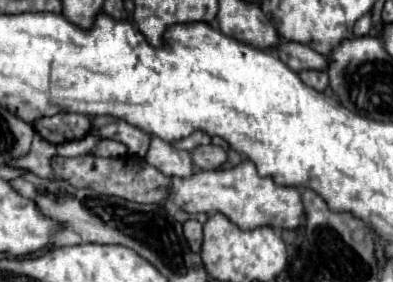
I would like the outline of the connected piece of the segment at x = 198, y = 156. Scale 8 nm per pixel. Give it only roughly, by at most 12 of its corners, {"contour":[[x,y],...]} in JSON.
{"contour":[[216,145],[196,147],[192,155],[198,169],[222,167],[228,153]]}

